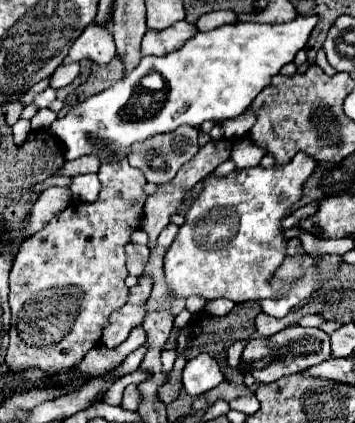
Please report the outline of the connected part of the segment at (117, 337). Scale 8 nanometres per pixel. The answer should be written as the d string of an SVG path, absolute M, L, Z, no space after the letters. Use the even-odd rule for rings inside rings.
M142 275L138 279L138 285L130 289L126 305L108 317L102 329L102 343L108 349L118 347L122 341L126 341L126 337L134 327L142 325L146 317L146 301L150 297L150 291L152 291L152 279L148 275Z

